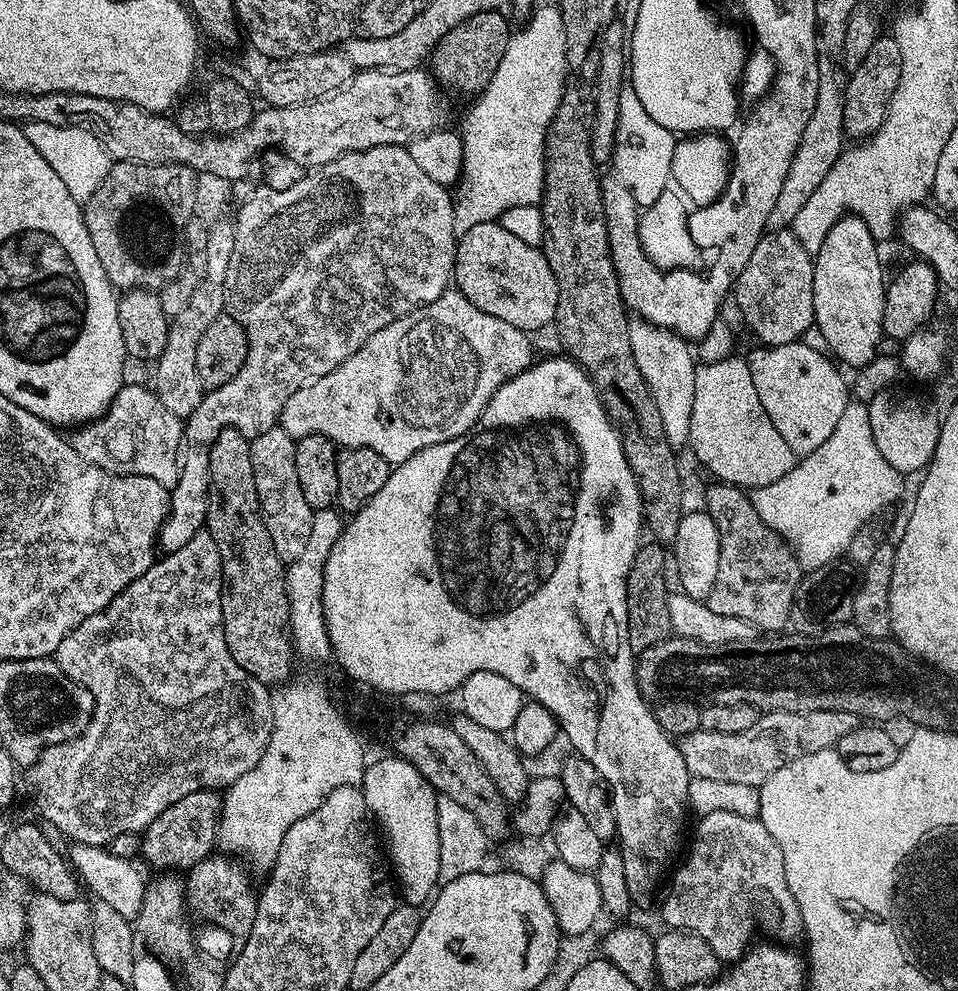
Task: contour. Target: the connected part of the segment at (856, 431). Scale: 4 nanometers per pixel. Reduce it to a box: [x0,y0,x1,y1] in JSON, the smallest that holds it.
[750,402,904,572]

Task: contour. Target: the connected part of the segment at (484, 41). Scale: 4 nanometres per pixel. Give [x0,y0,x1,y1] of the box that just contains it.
[430,10,510,98]

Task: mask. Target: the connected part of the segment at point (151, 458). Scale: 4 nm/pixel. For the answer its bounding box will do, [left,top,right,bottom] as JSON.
[70,383,184,490]

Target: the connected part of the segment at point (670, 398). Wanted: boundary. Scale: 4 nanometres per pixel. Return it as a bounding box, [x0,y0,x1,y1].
[629,319,697,450]

